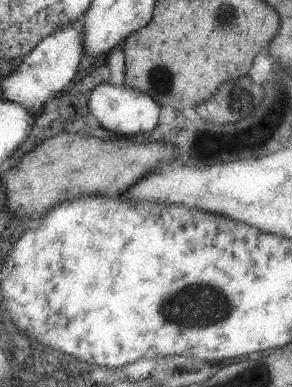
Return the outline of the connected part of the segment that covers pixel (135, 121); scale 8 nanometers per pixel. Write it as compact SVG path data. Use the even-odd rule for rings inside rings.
M110 83L97 84L89 96L89 112L99 122L99 126L107 128L120 137L136 139L137 134L150 132L157 126L161 106L145 92L129 88L129 86L111 86Z

